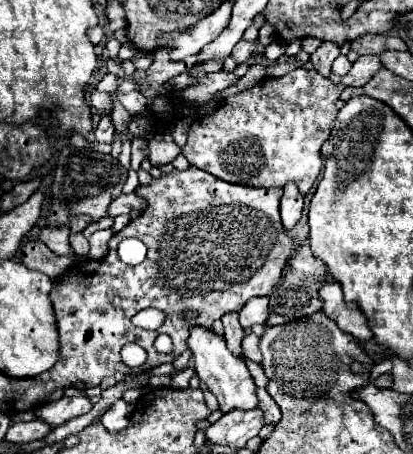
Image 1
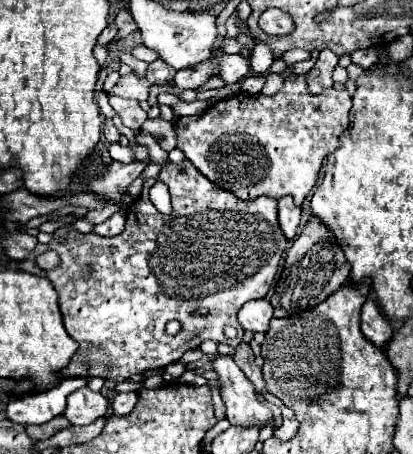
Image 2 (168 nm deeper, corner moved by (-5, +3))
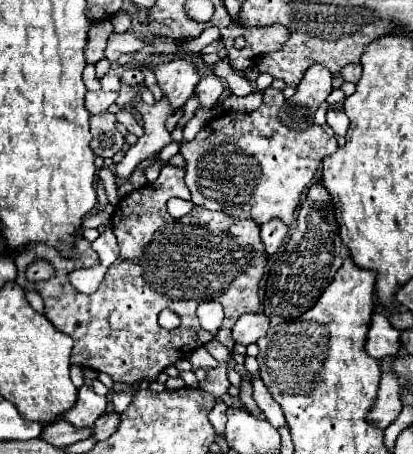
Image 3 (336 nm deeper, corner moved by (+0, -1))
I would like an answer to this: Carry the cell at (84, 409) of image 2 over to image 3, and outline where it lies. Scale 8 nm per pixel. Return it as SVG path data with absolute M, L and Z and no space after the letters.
M81 386L77 392L77 402L63 414L63 418L75 428L91 428L95 420L105 412L107 398L93 392L91 386Z

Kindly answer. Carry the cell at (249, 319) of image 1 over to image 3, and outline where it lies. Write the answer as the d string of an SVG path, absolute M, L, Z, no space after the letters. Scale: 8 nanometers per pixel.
M263 312L241 314L233 326L233 338L237 344L249 346L263 338L269 330L269 318Z

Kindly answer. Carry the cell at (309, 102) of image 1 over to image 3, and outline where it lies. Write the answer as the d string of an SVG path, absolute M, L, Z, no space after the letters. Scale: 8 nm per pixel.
M267 88L263 90L263 96L263 104L255 112L229 110L209 120L193 140L179 142L179 154L185 158L185 182L193 194L193 204L197 206L203 206L207 210L223 210L239 218L253 218L257 224L269 222L271 218L281 218L287 226L291 226L295 222L293 214L299 206L305 186L313 180L321 160L337 150L337 138L329 136L317 124L301 132L287 128L279 118L279 110L285 102L283 92Z

